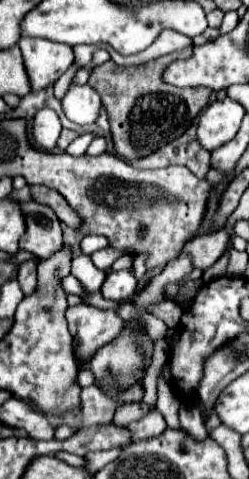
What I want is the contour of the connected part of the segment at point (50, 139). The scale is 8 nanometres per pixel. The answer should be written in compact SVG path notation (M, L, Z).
M42 108L36 116L34 116L34 122L32 122L32 138L34 138L34 144L36 148L40 150L54 150L56 148L56 142L60 138L60 118L54 110L50 108Z

